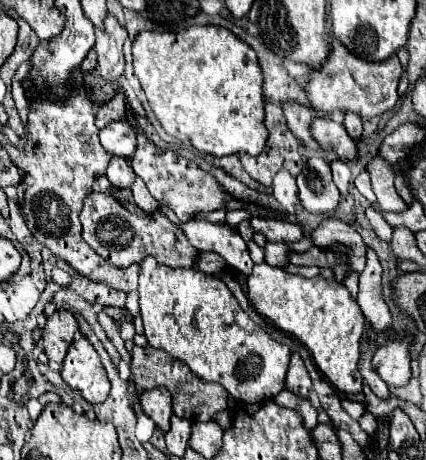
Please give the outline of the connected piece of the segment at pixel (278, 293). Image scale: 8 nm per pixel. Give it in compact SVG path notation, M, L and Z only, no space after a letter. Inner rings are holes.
M260 263L248 277L248 299L256 311L274 321L282 331L294 335L314 357L320 373L340 391L356 395L362 391L362 375L358 371L360 339L364 335L364 315L342 283L326 281L322 275L306 279L286 275L278 267Z

